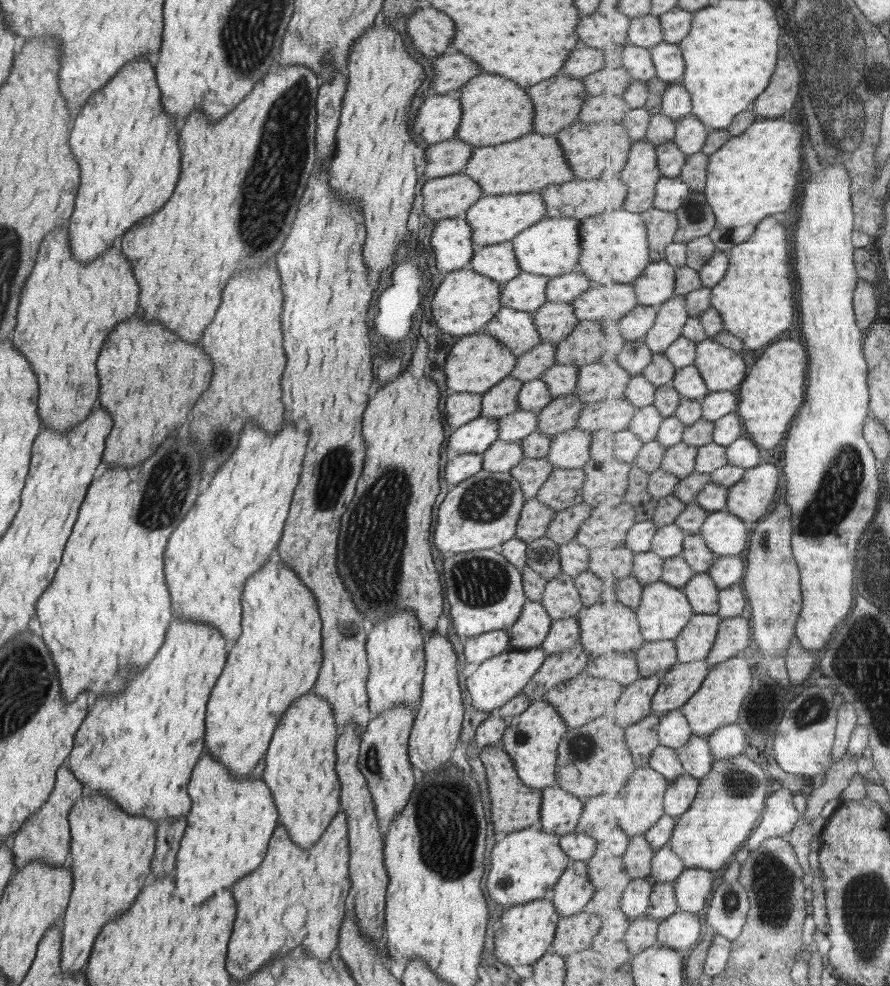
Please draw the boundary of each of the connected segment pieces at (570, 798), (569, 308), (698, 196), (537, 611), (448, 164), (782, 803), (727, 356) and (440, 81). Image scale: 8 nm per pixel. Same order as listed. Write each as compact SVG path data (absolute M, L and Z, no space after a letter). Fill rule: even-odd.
M558 786L541 790L539 826L542 831L559 838L575 831L583 811L583 802Z
M547 300L531 316L541 340L554 344L564 340L579 322L573 305L564 302Z
M694 191L676 211L681 220L678 242L692 242L696 238L711 235L718 226L715 208L705 192Z
M526 601L515 623L508 629L511 649L541 647L551 627L550 615L539 602Z
M456 136L450 140L425 147L424 175L428 179L433 179L462 173L468 160L470 160L470 156L472 156L473 149L471 144L458 139Z
M786 790L774 791L767 804L767 811L762 822L754 830L753 836L747 842L750 852L762 848L773 837L789 837L805 813L800 812L794 804L795 792Z
M714 338L699 343L697 366L712 391L739 392L748 379L743 352L724 346Z
M446 54L432 60L432 80L430 88L433 94L457 93L461 86L478 74L478 66L462 54Z

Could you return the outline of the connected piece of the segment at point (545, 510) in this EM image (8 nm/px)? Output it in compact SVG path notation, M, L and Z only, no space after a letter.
M537 499L526 501L520 511L515 537L526 543L544 537L555 513Z

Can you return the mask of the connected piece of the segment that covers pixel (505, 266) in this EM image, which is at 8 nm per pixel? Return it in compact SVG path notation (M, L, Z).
M511 241L482 247L474 245L468 267L500 284L512 280L522 272Z

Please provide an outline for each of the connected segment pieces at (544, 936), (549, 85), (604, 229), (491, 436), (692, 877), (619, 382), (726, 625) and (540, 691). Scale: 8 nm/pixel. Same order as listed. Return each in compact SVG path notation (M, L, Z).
M549 897L506 908L494 936L496 958L506 966L533 966L551 950L559 918Z
M551 76L525 90L534 107L533 132L556 134L578 120L583 102L588 98L582 80Z
M618 209L616 212L599 212L582 219L578 232L581 233L581 258L576 270L582 272L592 286L607 284L635 284L644 276L653 260L649 226L642 212Z
M481 415L452 433L447 444L449 453L482 455L496 439L499 439L498 430L500 430L498 419Z
M688 868L676 882L678 901L683 911L702 914L708 902L716 893L714 871Z
M603 359L579 368L578 384L573 393L584 404L624 399L633 378L617 360Z
M741 616L725 618L716 647L708 658L709 662L720 664L741 656L742 652L752 644L752 640L750 619Z
M580 642L566 651L547 656L538 672L523 688L523 694L532 702L543 700L543 695L551 688L585 672L590 659Z

